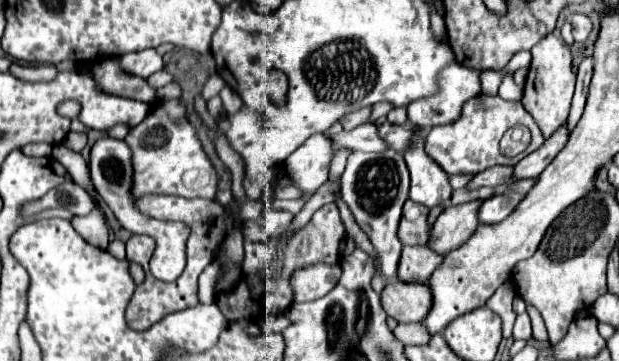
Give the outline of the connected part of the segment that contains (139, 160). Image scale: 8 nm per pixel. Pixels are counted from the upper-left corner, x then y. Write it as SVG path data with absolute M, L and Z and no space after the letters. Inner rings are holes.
M182 98L164 100L154 106L148 120L128 132L126 144L132 148L132 162L136 162L136 198L144 196L144 192L176 194L182 198L214 198L218 176L188 120Z

